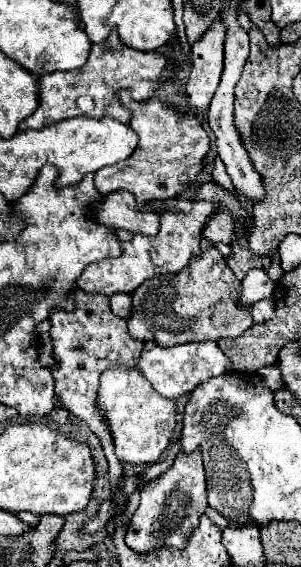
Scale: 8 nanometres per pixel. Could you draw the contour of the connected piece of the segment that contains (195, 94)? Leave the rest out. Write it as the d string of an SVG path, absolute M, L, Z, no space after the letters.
M216 22L194 46L192 46L192 70L186 84L188 106L196 112L206 112L210 100L218 88L224 60L224 36L226 28L222 22Z

